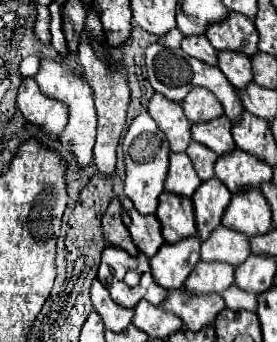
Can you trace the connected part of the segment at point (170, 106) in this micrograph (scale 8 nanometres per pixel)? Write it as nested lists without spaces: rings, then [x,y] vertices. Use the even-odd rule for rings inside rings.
[[[155,93],[147,103],[149,115],[155,119],[159,129],[167,135],[171,151],[185,151],[191,141],[191,123],[185,119],[183,107],[177,101],[169,101],[163,95]]]

